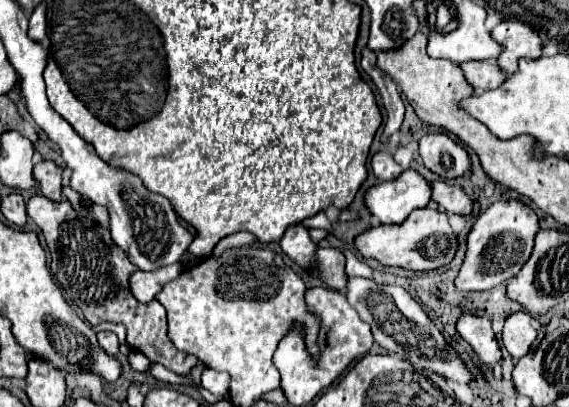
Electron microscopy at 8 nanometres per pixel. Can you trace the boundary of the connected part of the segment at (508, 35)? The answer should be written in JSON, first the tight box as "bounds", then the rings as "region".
{"bounds":[491,21,541,73],"region":[[[503,21],[493,27],[491,37],[503,47],[501,55],[495,59],[503,73],[517,71],[517,59],[537,59],[541,57],[541,39],[539,35],[525,23],[519,21]]]}

